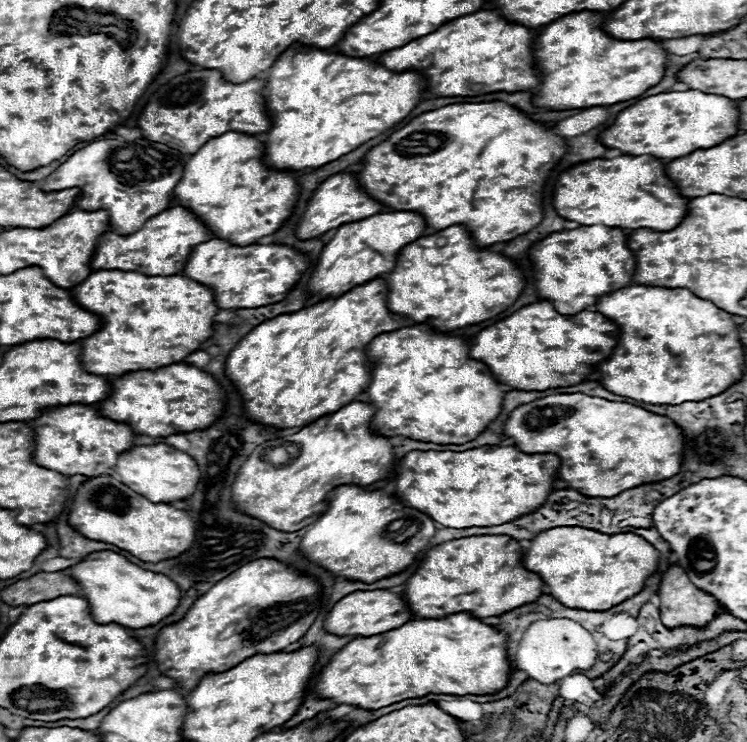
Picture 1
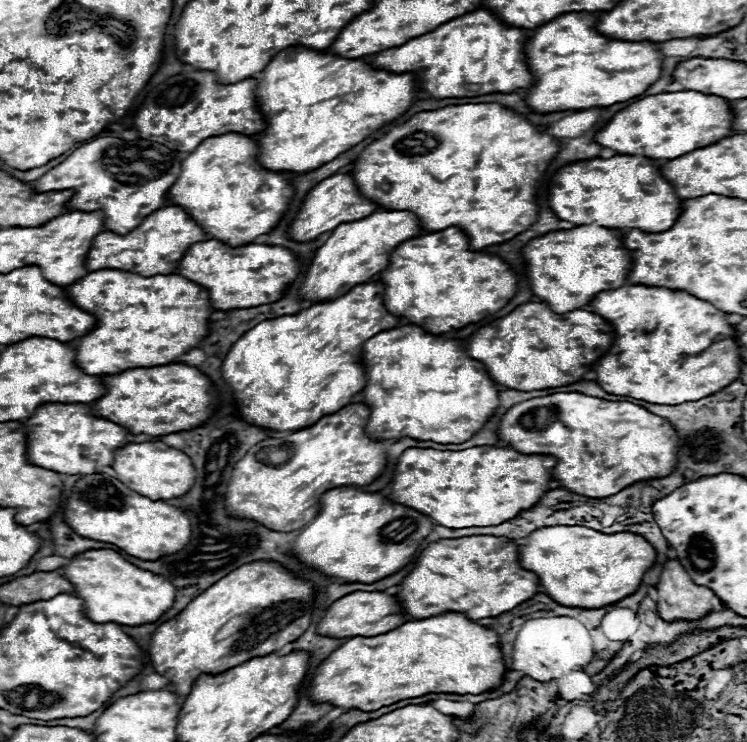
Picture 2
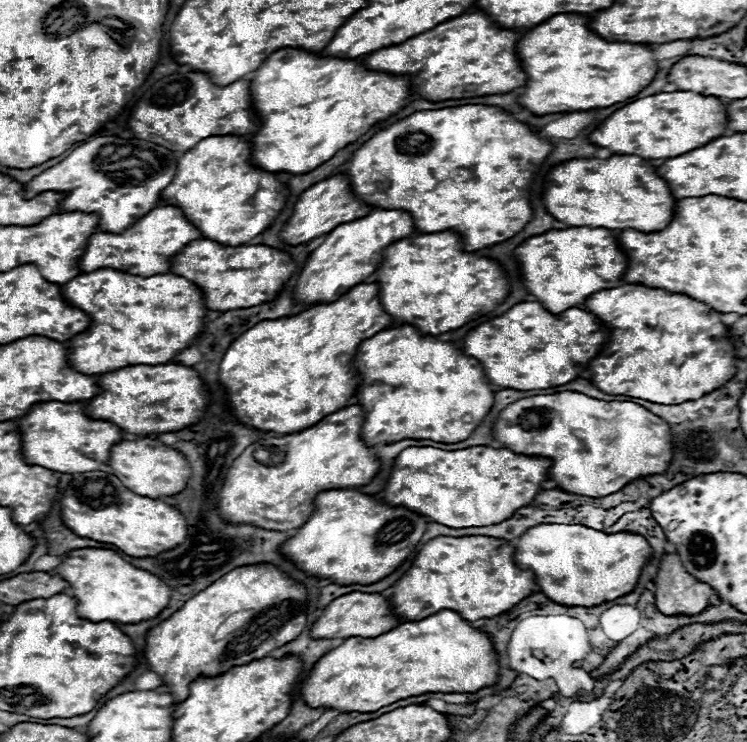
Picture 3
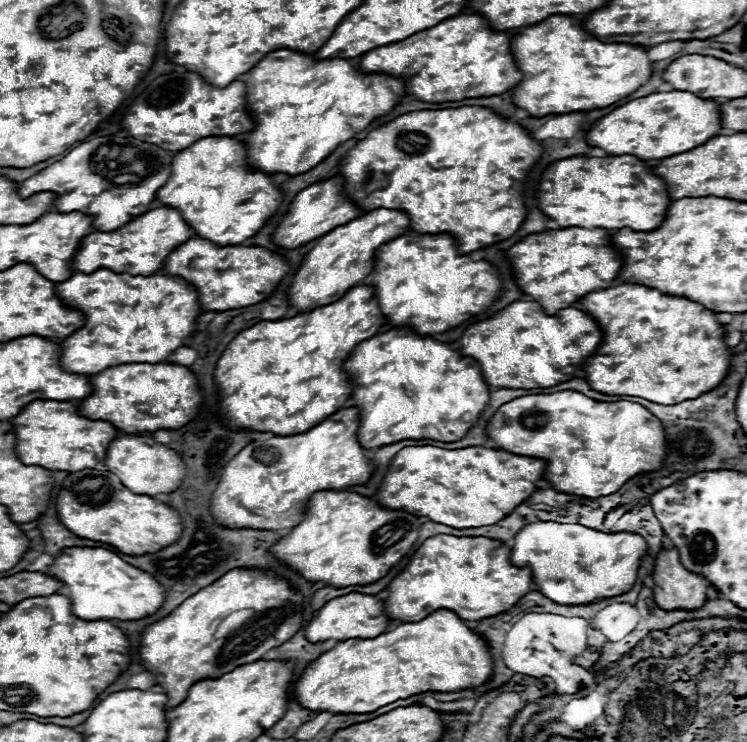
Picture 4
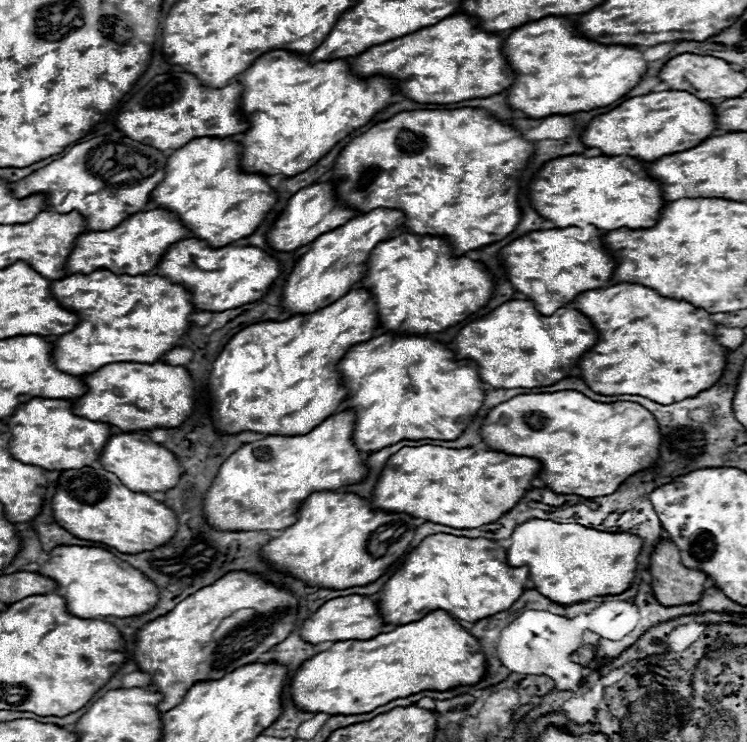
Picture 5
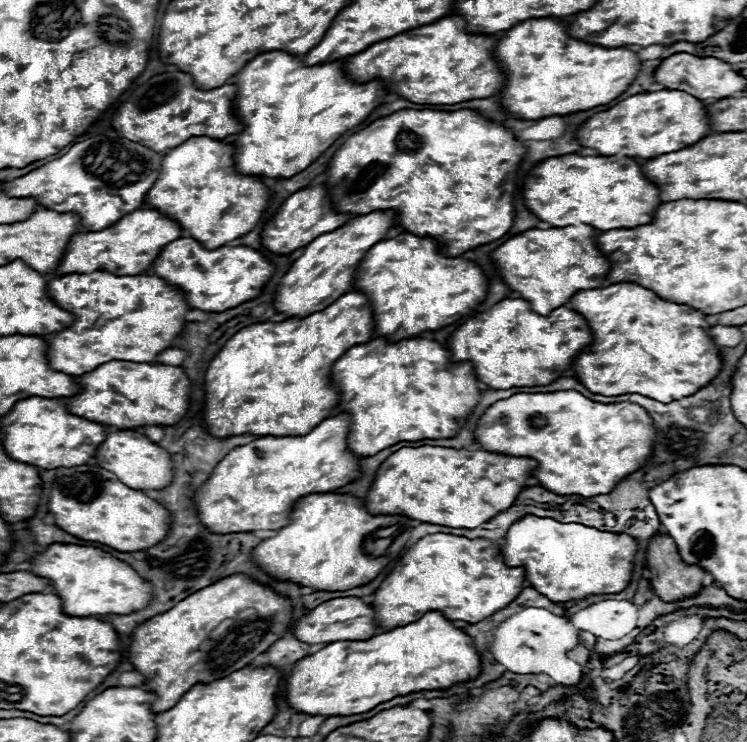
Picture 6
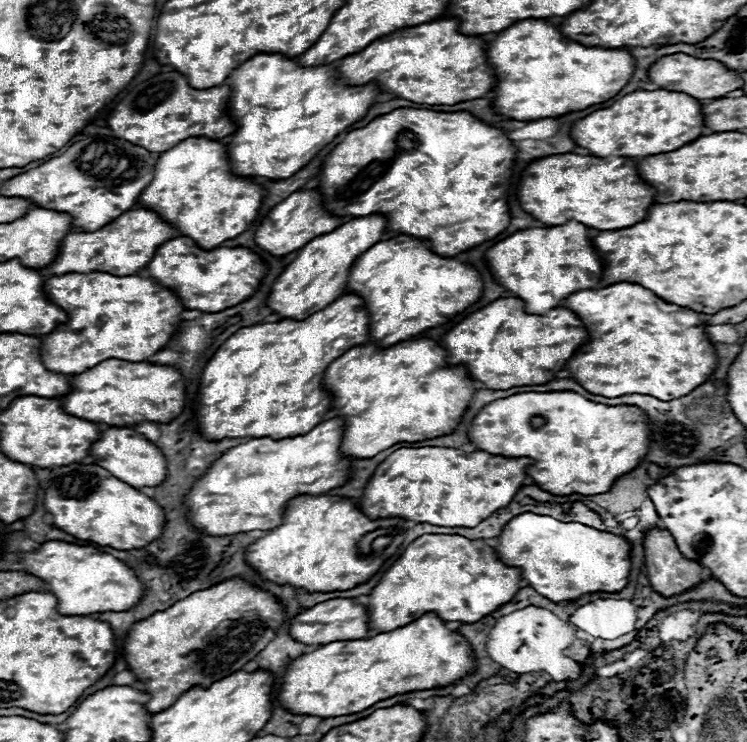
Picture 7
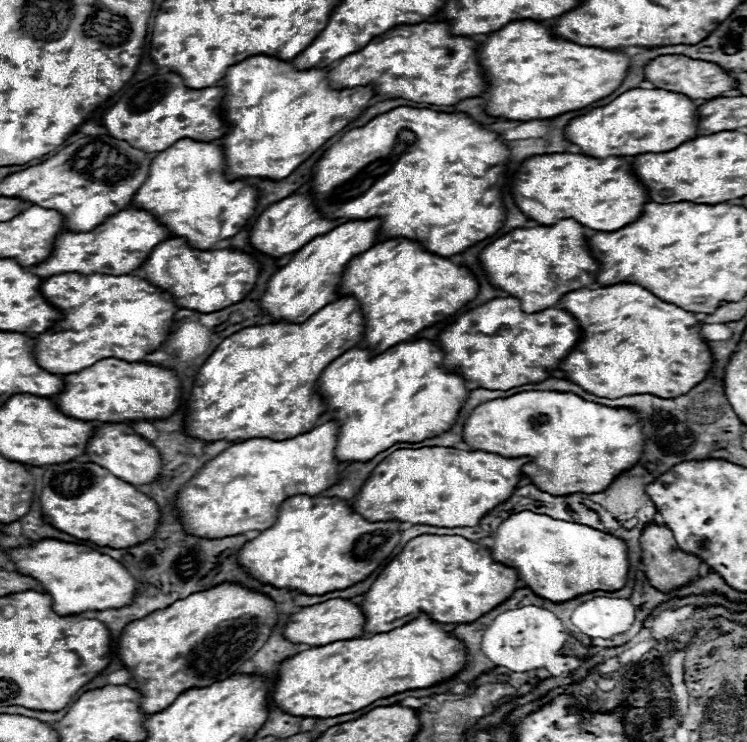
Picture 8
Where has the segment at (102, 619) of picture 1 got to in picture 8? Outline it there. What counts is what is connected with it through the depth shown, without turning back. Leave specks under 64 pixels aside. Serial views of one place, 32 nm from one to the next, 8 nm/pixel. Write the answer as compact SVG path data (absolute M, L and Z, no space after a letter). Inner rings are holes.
M42 540L26 550L8 550L8 554L16 562L18 572L36 578L42 590L54 598L54 612L60 616L130 606L130 602L134 602L134 594L138 592L138 584L130 578L126 566L108 554L100 554L86 546Z

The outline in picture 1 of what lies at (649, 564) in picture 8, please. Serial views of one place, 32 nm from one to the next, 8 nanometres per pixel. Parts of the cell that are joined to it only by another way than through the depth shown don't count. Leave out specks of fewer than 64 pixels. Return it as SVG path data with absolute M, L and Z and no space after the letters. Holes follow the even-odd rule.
M670 566L664 574L658 596L660 618L666 628L692 626L700 630L706 628L720 610L718 600L698 590L688 574L678 566Z

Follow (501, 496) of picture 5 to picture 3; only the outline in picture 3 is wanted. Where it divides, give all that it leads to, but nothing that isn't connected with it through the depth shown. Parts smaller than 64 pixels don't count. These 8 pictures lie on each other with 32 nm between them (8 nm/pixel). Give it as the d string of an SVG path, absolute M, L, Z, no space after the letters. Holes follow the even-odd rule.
M412 446L398 454L382 498L392 506L406 506L448 528L492 526L494 522L502 522L502 518L510 518L518 506L530 506L542 492L550 466L550 458L524 456L506 448L438 450Z

